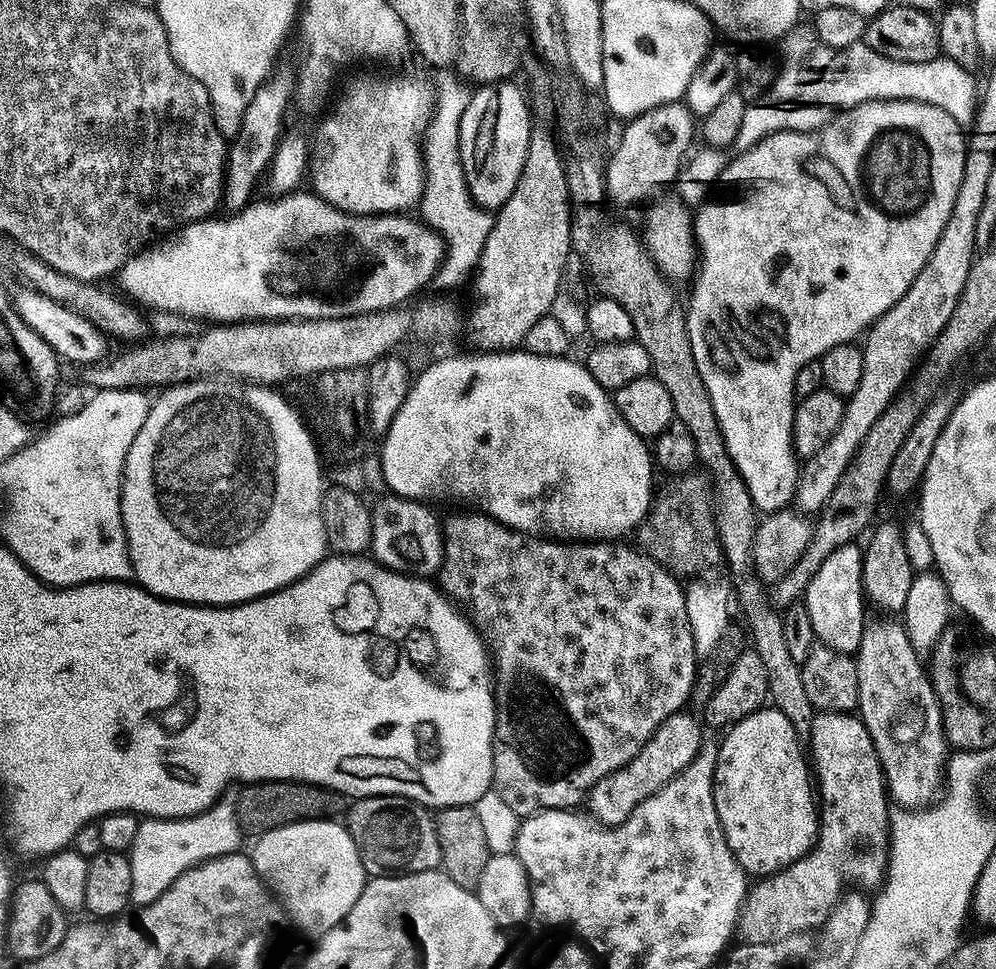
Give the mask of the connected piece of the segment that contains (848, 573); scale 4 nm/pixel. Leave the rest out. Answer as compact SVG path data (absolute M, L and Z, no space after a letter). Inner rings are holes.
M847 550L838 554L824 570L811 593L810 611L818 622L820 645L829 655L836 655L849 662L859 662L864 656L866 646L866 614L864 596L866 572L860 569L860 560L856 552ZM864 576L864 580L863 580Z

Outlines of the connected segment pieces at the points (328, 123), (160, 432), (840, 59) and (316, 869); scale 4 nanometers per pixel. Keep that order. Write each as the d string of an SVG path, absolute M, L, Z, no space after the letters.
M360 76L350 81L340 101L335 101L323 117L325 120L316 132L316 145L311 145L311 191L334 207L357 216L400 214L415 209L424 193L422 141L433 103L433 85L416 76Z
M189 380L188 383L169 387L163 394L165 396L161 398L160 405L145 415L138 434L134 434L134 442L130 442L130 454L126 462L122 532L128 554L128 566L133 573L136 571L135 579L158 592L213 602L227 602L243 600L255 596L258 592L266 592L269 588L285 584L299 575L317 559L321 551L319 548L320 540L322 544L322 487L320 488L322 472L307 442L292 423L291 416L281 405L279 408L272 401L275 399L271 395L237 384L214 380Z
M808 26L795 27L784 36L782 45L784 45L784 60L782 56L776 81L763 98L747 105L742 126L738 129L734 143L737 149L753 148L758 141L776 132L810 132L814 128L821 128L832 119L837 110L853 108L856 104L864 104L868 100L917 100L923 104L938 106L938 110L946 110L946 114L950 114L950 118L954 118L962 126L969 125L974 118L978 102L978 80L976 84L975 78L968 73L969 69L952 59L939 58L921 64L892 61L876 53L864 42L849 48L831 48L821 42Z
M311 820L287 824L257 836L251 848L250 859L256 872L282 901L301 944L305 949L315 949L342 922L346 910L350 910L362 890L366 873L358 846L354 846L350 834L339 823Z

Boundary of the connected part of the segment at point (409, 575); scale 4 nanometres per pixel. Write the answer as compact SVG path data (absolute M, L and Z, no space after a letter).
M383 490L367 501L370 514L370 535L362 553L376 568L407 580L427 581L436 569L438 539L433 517L428 517L419 495L407 490Z

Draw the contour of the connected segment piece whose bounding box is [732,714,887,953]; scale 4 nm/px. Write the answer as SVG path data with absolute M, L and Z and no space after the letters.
M818 714L809 719L808 726L808 762L812 768L812 778L816 782L822 814L818 845L810 854L806 854L786 870L772 876L749 879L743 885L740 908L736 912L736 922L732 927L735 947L741 953L767 951L779 944L792 946L792 943L804 940L807 936L816 936L833 905L837 889L842 887L842 878L853 879L860 888L871 890L878 884L883 873L887 854L887 815L883 798L886 776L863 719L857 716L851 718L839 714Z

